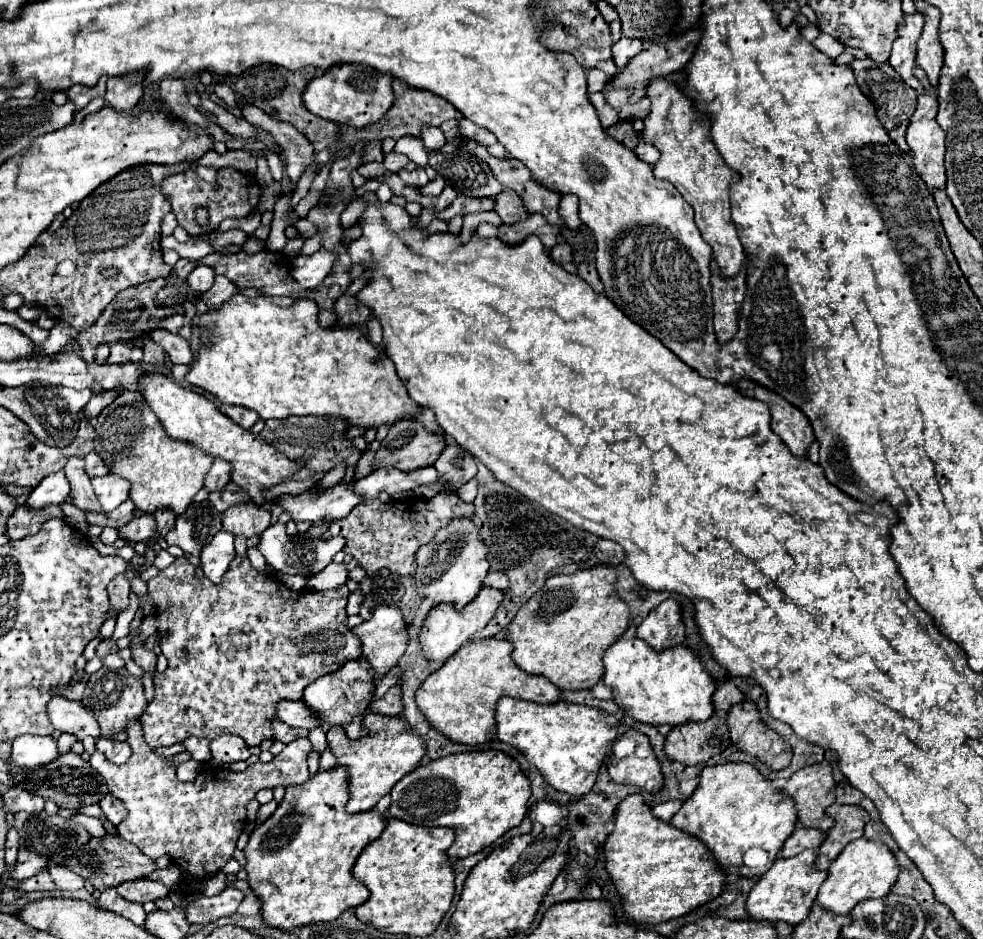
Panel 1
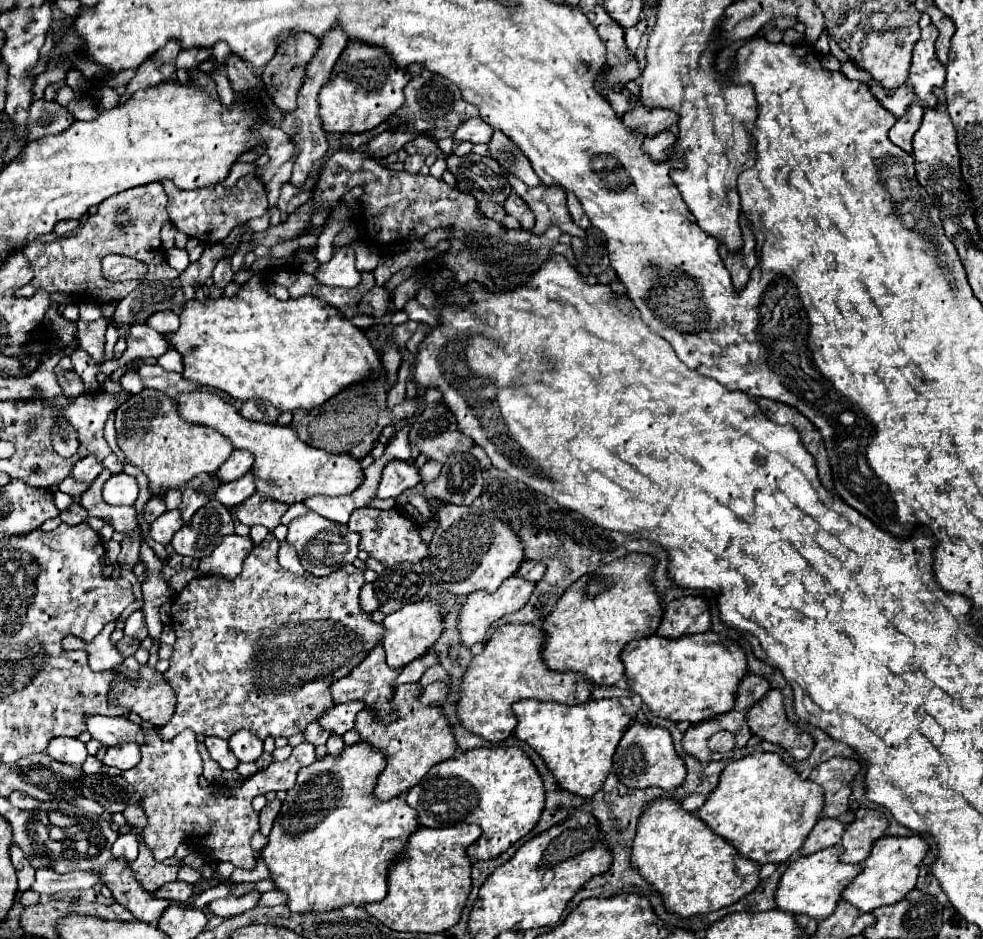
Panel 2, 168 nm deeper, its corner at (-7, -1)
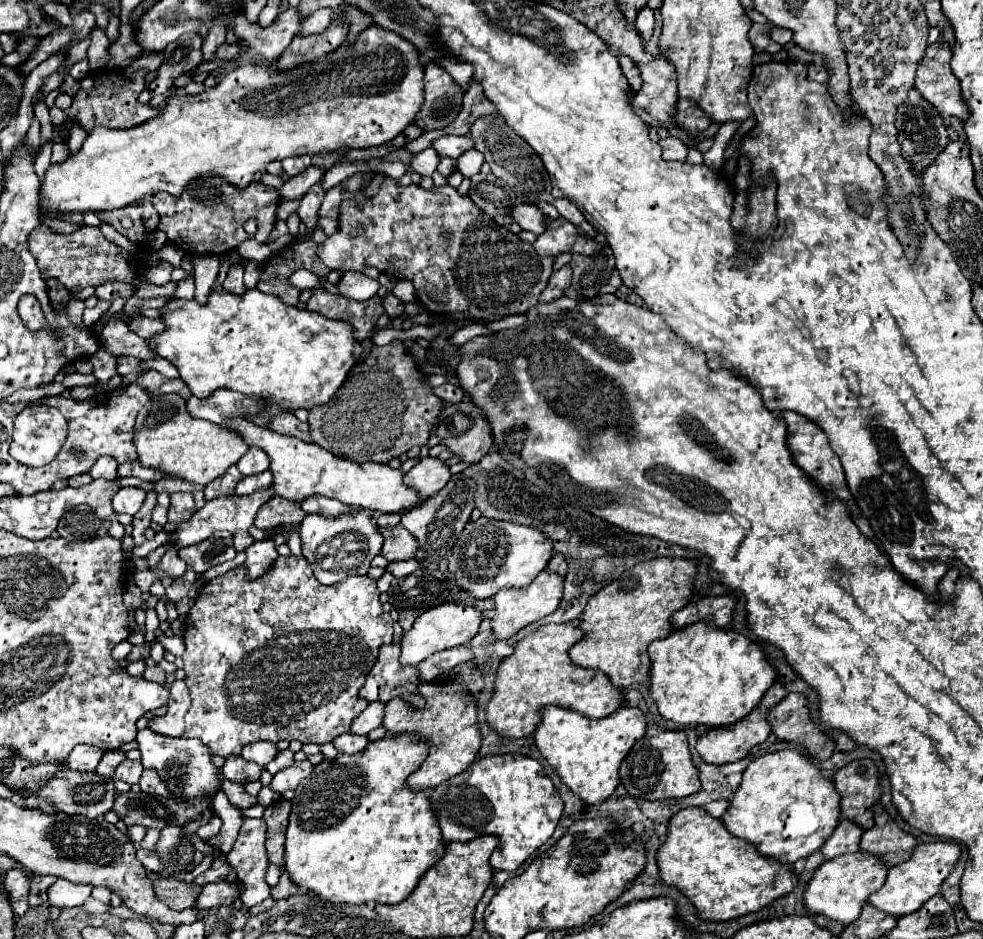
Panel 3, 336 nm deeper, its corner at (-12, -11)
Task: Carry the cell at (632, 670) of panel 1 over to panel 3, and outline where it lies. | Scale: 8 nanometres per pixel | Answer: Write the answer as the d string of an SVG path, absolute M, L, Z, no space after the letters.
M692 624L692 626L686 626L684 630L674 630L670 636L662 638L662 640L656 640L648 646L648 656L650 656L650 698L656 702L660 714L666 718L666 720L672 720L676 724L682 724L682 726L688 726L688 724L704 724L708 728L718 728L718 726L728 726L728 724L734 724L738 720L742 720L758 702L760 698L764 696L764 692L772 686L774 678L776 678L776 670L768 664L766 656L762 654L762 648L752 642L750 638L742 636L742 634L736 634L732 630L724 630L724 628L712 628L708 624Z

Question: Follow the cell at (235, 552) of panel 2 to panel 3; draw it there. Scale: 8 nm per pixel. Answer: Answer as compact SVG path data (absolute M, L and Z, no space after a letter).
M264 538L264 540L258 540L252 546L248 546L246 548L246 562L244 562L248 580L262 576L268 570L268 566L276 560L276 556L278 556L278 552L274 548L272 538Z

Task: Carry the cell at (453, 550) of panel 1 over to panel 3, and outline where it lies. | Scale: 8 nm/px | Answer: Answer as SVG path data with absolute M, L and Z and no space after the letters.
M478 518L476 522L468 522L458 536L450 558L448 570L458 586L458 590L474 600L484 600L494 596L502 588L524 588L528 586L548 564L552 558L552 542L538 530L492 520L492 518Z

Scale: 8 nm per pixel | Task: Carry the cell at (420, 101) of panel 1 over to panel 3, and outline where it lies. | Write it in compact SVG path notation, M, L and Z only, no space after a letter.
M428 62L424 66L424 104L414 118L414 124L424 132L450 126L462 110L462 98L464 90L460 84L456 84L442 66Z

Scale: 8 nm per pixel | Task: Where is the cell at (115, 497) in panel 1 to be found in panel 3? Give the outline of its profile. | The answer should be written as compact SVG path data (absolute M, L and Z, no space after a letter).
M120 488L114 498L112 498L112 506L114 506L114 512L116 514L136 514L142 504L144 504L144 498L146 498L146 492L142 488Z

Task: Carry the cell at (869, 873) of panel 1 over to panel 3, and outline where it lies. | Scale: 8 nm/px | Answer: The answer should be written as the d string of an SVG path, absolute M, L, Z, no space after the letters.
M956 842L918 844L906 862L896 864L888 870L884 886L868 896L868 904L890 916L904 916L916 912L928 898L938 894L942 880L952 872L958 856L960 856L960 846Z

